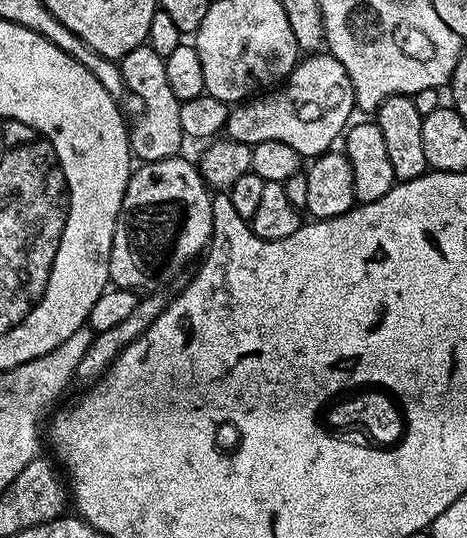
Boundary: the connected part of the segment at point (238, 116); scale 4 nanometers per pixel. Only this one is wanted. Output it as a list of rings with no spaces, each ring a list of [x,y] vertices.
[[[317,51],[297,60],[295,69],[279,91],[268,91],[237,104],[229,112],[226,133],[232,140],[251,146],[263,141],[284,141],[298,151],[305,151],[327,143],[328,117],[348,117],[355,109],[354,87],[346,69],[331,53]]]

